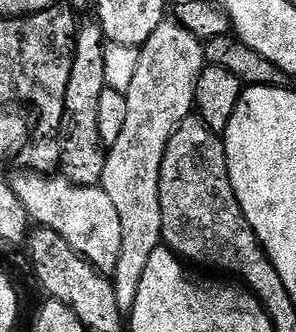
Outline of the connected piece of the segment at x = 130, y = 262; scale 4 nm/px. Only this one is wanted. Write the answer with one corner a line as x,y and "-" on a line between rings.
163,20
148,36
148,40
138,50
139,64
136,74
126,91
128,100
128,117
124,129
116,139
116,144
108,147
104,176
100,183
102,190
108,192
112,204
116,204
116,212
120,215
120,229
124,238
120,240
120,275
122,283
117,283
118,304
123,312
134,306
136,292
140,288
140,280
144,276
144,264
148,264
148,256
162,242
162,217
160,216
160,168
164,160
164,152
170,137
176,128
191,117
194,110
194,93
203,66
207,65
204,44
188,28
179,22

